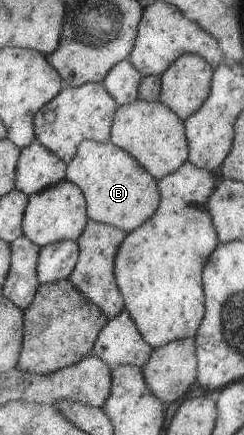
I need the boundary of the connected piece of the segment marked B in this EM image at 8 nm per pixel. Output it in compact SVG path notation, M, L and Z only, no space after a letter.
M89 139L81 141L78 152L68 164L65 180L75 183L79 190L83 192L87 219L118 228L124 233L130 233L132 230L139 228L148 218L154 215L159 204L157 181L130 154L110 142L98 143Z

